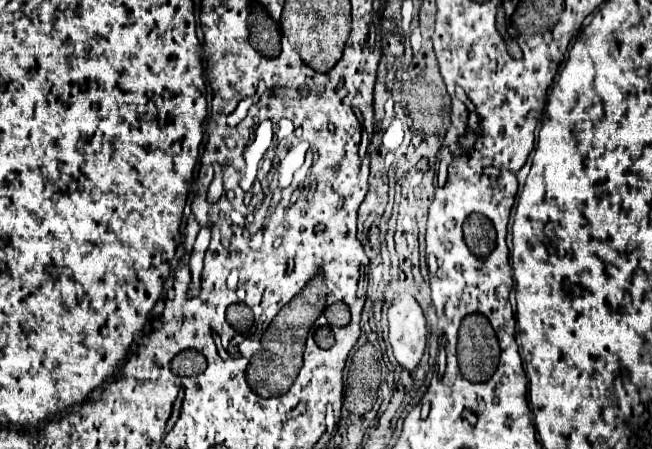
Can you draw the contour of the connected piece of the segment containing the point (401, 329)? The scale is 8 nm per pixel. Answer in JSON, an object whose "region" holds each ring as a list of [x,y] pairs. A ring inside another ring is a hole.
{"region":[[[398,295],[388,307],[388,341],[398,365],[414,369],[426,347],[426,319],[410,295]]]}

